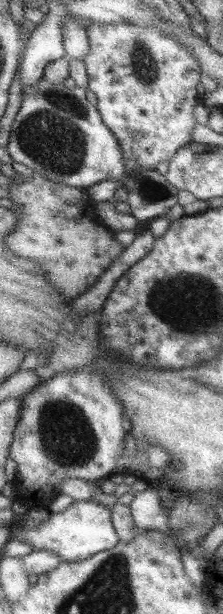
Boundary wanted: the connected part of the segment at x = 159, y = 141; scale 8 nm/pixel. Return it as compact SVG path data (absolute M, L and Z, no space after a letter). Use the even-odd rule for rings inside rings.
M91 23L90 27L87 27L88 37L88 52L83 56L83 65L88 77L88 87L96 96L96 107L101 121L108 127L108 130L112 133L112 136L118 140L118 146L122 150L122 156L128 157L132 155L135 159L136 166L140 168L146 168L148 170L156 170L158 163L164 163L169 161L169 158L175 153L175 151L182 147L185 143L190 141L190 135L193 126L197 123L192 115L192 109L194 105L200 103L200 97L196 91L196 85L200 81L201 71L195 58L189 53L189 49L184 47L177 41L174 36L163 33L159 27L144 26L144 24L128 24L128 23L116 23L116 24L96 24ZM138 132L140 136L137 139L132 138L132 133Z

